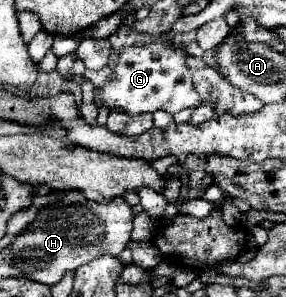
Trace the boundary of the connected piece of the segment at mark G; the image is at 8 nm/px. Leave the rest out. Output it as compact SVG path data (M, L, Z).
M158 39L144 45L124 47L108 83L96 89L96 99L102 101L102 105L106 107L120 107L130 115L152 113L156 109L176 113L186 107L196 107L200 99L194 91L188 67L184 65L184 55L184 49L174 49L174 45L162 45Z

